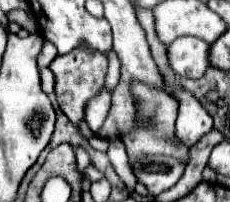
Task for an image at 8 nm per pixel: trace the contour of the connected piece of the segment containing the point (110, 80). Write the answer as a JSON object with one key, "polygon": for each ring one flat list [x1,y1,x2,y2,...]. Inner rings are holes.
{"polygon":[[113,49,107,54,108,71,104,81,104,87,113,91,120,79,120,61]]}

